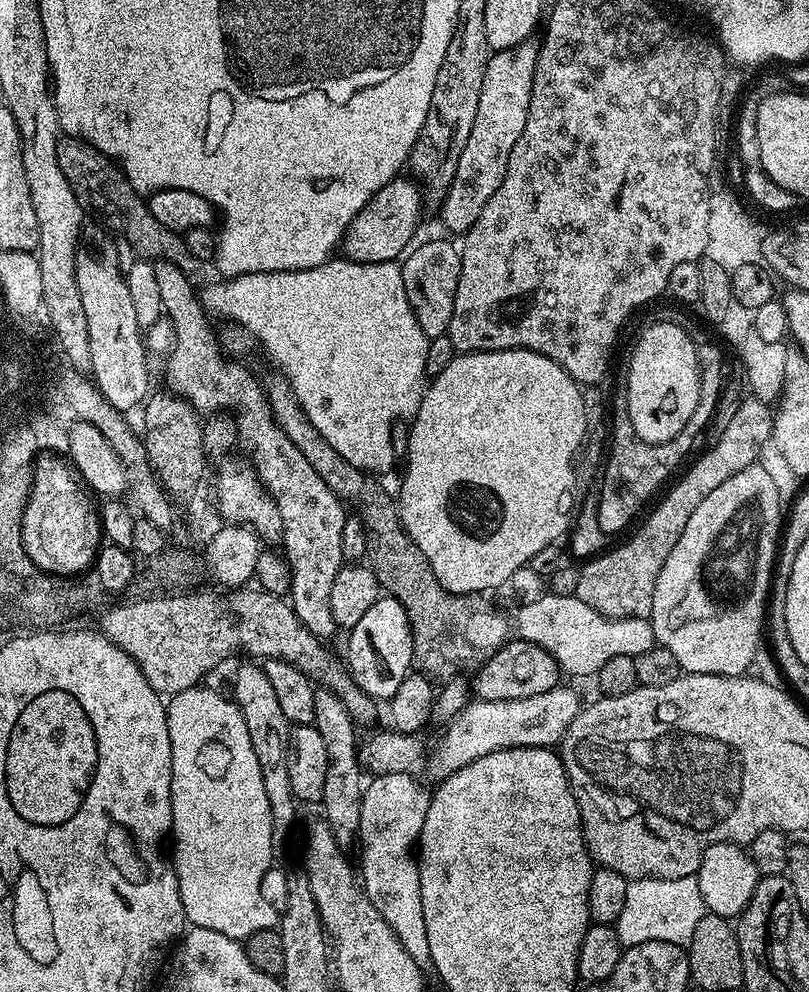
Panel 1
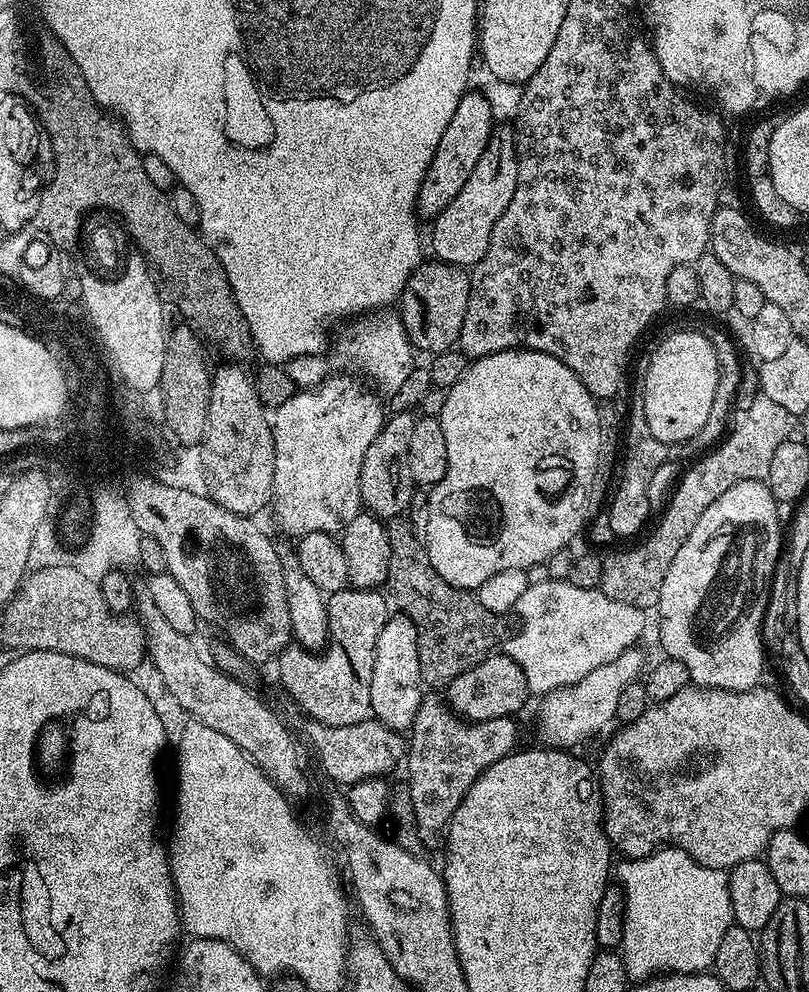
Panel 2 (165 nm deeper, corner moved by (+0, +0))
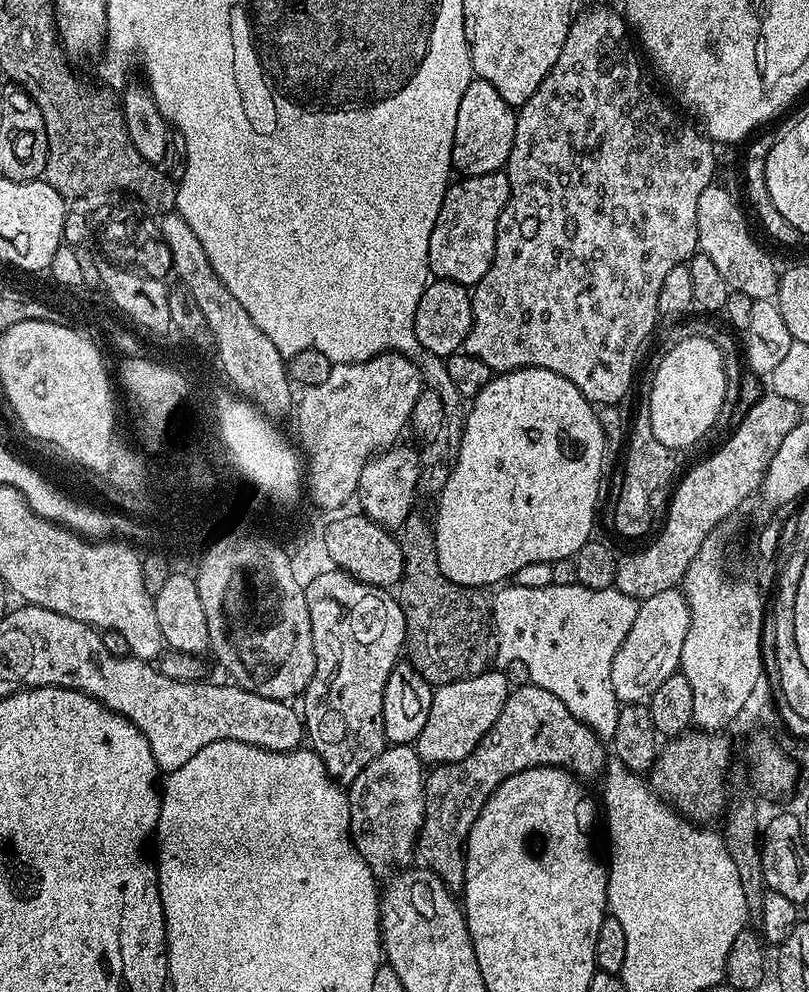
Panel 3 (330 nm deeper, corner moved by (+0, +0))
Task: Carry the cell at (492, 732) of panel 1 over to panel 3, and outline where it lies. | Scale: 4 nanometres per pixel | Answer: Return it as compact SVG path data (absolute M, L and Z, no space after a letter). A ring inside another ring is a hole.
M679 587L670 590L662 590L662 594L654 594L654 598L646 598L639 601L640 609L634 618L634 626L630 626L630 634L618 646L618 654L614 654L614 666L612 667L612 685L614 694L621 705L643 704L678 671L680 659L682 658L682 642L686 642L686 630L690 630L690 610L684 597L683 591Z

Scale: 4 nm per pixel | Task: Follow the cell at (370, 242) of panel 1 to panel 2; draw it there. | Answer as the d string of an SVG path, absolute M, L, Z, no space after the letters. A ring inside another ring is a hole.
M475 90L465 92L464 97L458 102L458 110L454 110L454 118L450 118L450 126L446 126L446 134L442 134L442 142L438 142L438 150L418 190L416 211L423 219L425 216L425 221L435 220L437 214L446 210L450 202L454 202L454 194L462 190L474 166L478 166L478 158L482 158L482 150L486 150L493 131L491 102Z

